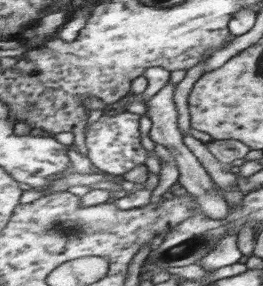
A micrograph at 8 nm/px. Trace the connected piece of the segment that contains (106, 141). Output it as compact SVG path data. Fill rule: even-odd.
M128 111L120 114L103 114L98 121L85 130L85 144L88 148L87 158L99 170L109 176L121 177L139 164L144 164L148 158L148 150L140 143L138 130L139 114L130 114Z

